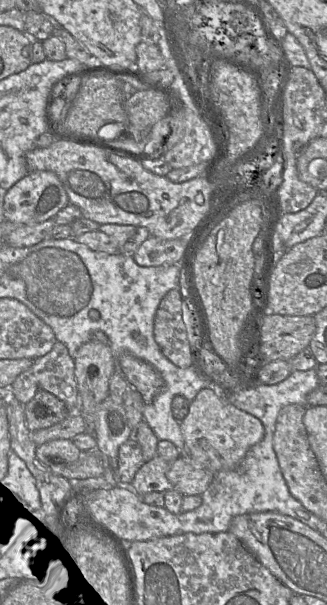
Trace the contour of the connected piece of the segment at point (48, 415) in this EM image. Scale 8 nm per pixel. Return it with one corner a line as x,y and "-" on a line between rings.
44,390
38,391
35,396
23,406
23,410
26,427
31,433
57,424
68,417
70,412
75,412
70,411
64,402

